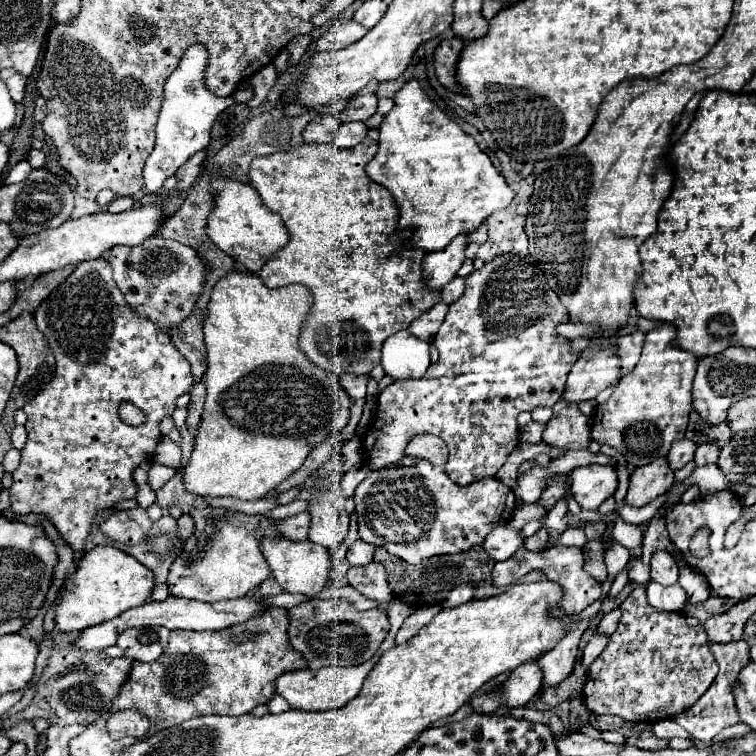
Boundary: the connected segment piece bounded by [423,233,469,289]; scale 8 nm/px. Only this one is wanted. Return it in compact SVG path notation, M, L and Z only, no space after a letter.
M463 233L463 237L455 237L447 249L439 249L439 253L427 253L423 259L423 279L431 289L447 285L455 275L457 269L465 261L465 247L469 239Z

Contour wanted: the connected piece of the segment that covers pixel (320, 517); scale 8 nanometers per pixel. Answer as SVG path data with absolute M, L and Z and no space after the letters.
M339 489L319 491L311 497L311 541L327 547L339 547L349 531L349 515L345 513L345 499Z

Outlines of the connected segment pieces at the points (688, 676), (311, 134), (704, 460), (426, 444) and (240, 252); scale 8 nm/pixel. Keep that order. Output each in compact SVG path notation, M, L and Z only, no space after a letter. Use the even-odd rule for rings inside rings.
M641 585L635 587L629 593L629 597L621 603L621 611L623 615L617 631L609 637L607 647L593 661L587 673L583 695L589 711L597 715L619 715L627 721L659 721L683 713L683 709L695 705L695 701L709 689L709 685L713 683L719 671L717 661L707 645L707 635L703 625L689 627L683 613L651 609L651 605L647 603L647 591Z
M319 113L303 131L305 143L331 143L341 121L333 113Z
M703 443L697 445L693 461L697 465L709 465L709 463L717 463L717 457L719 457L719 447L715 447L713 443Z
M417 435L417 437L413 437L409 441L405 453L411 455L411 457L427 459L433 465L445 465L447 457L449 457L445 441L435 437L435 435Z
M215 175L213 179L215 181L211 181L211 187L215 189L215 209L211 211L207 223L207 235L223 253L243 263L251 273L259 273L267 259L271 259L283 245L287 245L287 227L283 225L283 219L279 215L267 209L267 205L251 185L237 183L223 175Z

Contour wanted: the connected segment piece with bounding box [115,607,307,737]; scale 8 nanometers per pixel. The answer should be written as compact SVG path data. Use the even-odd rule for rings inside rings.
M271 607L261 617L253 617L245 623L221 631L171 631L169 645L163 651L163 657L159 657L159 661L133 663L127 683L121 687L119 695L115 697L115 711L133 709L145 715L151 721L145 737L151 737L161 729L183 723L185 719L193 719L201 715L245 715L257 705L267 705L275 695L275 679L281 673L307 667L303 655L291 649L287 627L289 627L287 611L283 607ZM243 631L255 631L257 637L241 645L235 645L231 637Z

